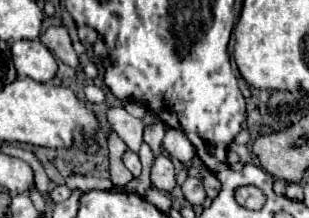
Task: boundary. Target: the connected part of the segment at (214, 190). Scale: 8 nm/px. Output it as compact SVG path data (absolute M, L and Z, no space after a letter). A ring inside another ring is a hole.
M190 168L190 176L198 176L198 178L202 178L208 198L212 198L212 200L216 198L216 194L220 192L220 182L218 182L218 178L216 178L216 176L208 174L208 172L206 172L206 168Z

